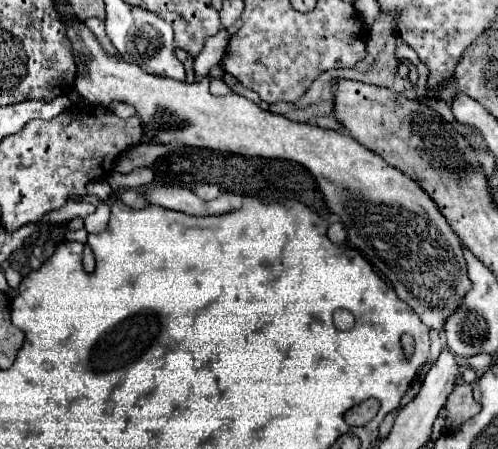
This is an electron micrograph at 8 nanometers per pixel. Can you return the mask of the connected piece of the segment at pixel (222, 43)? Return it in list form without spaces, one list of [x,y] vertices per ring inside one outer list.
[[[221,31],[215,37],[207,39],[203,53],[195,59],[195,81],[201,81],[209,73],[209,69],[213,65],[221,63],[221,57],[225,53],[227,41],[229,41],[229,33],[227,31]]]

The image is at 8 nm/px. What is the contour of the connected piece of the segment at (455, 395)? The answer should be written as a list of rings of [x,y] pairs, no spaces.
[[[459,383],[455,385],[455,389],[451,391],[451,395],[447,397],[447,425],[451,429],[457,429],[463,421],[467,421],[469,417],[477,415],[481,405],[473,399],[473,391],[471,385],[467,383]]]

